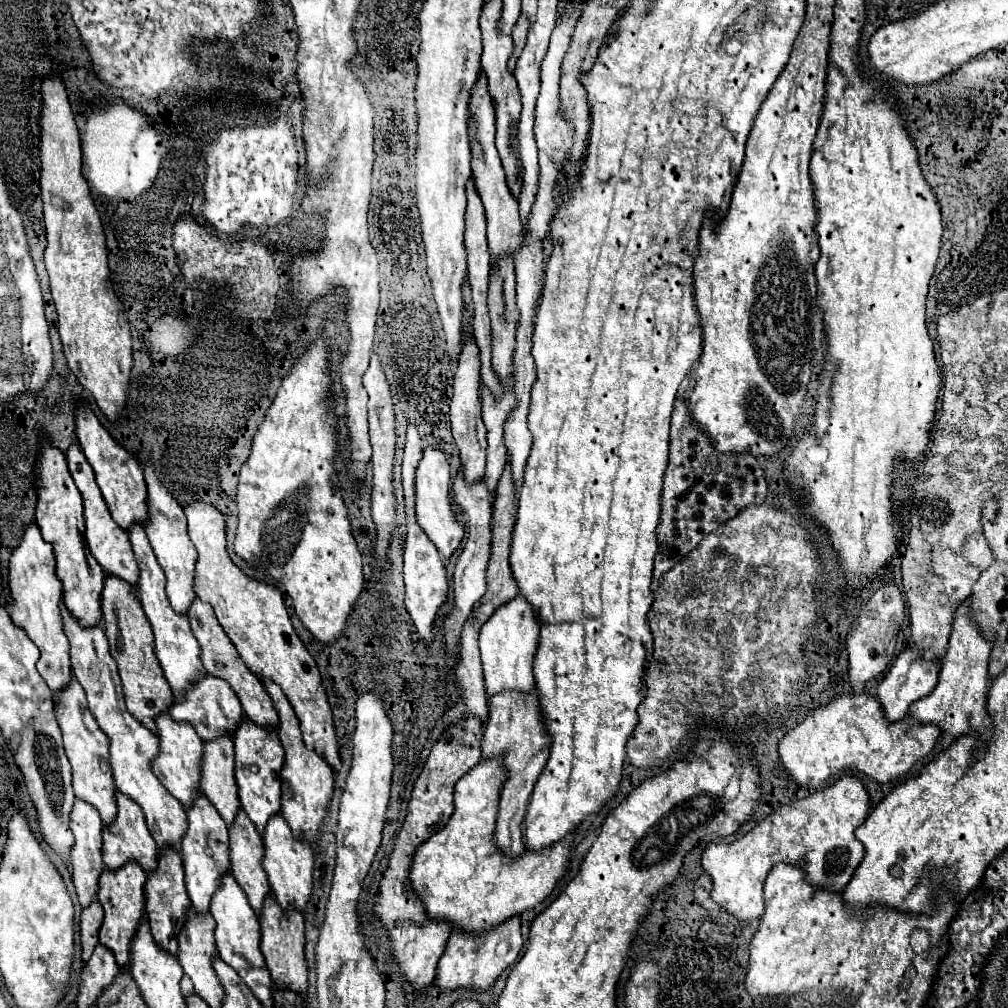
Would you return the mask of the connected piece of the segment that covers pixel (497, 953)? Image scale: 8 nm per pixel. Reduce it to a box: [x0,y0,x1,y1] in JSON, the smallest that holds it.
[435,916,523,992]

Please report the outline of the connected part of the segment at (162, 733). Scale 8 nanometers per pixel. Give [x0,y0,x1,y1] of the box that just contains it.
[153,714,203,810]

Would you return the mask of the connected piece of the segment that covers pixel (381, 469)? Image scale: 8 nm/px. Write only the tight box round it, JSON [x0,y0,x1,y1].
[363,356,395,560]

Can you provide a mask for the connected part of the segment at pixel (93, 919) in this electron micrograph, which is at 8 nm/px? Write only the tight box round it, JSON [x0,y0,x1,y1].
[81,900,103,962]

